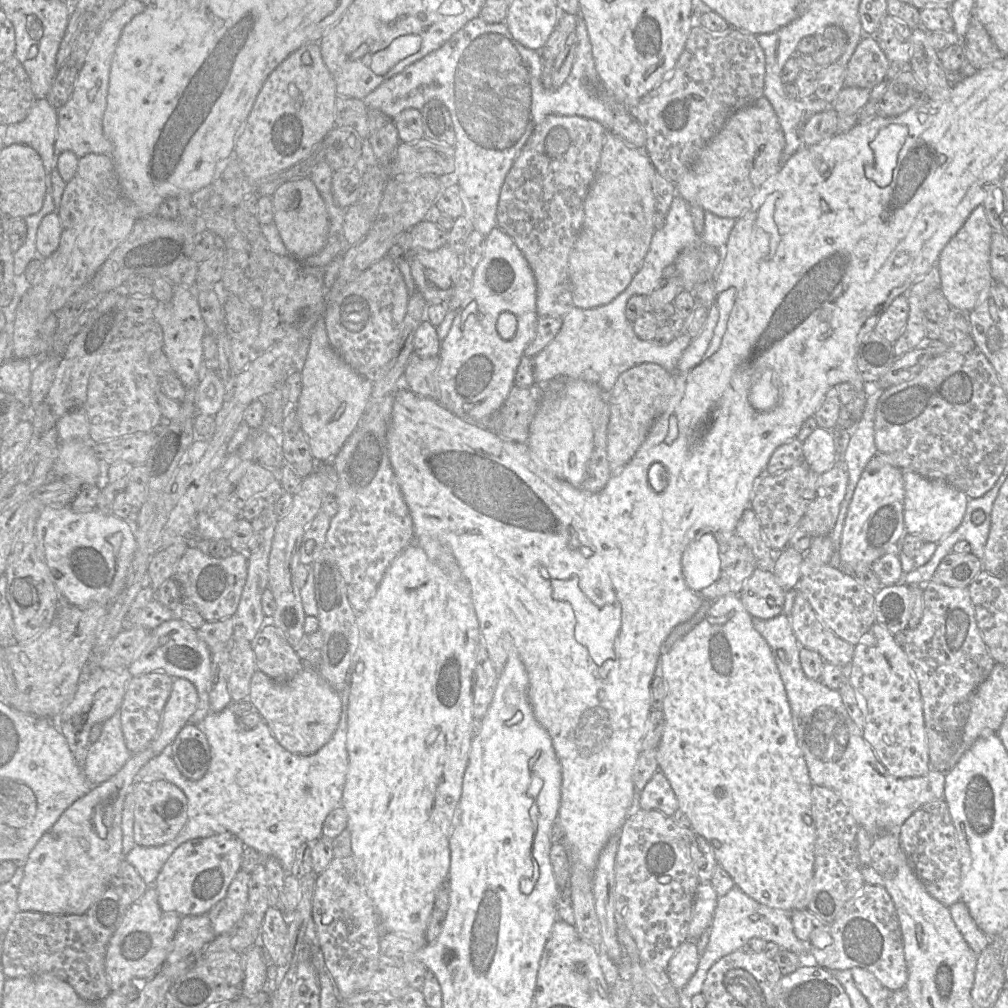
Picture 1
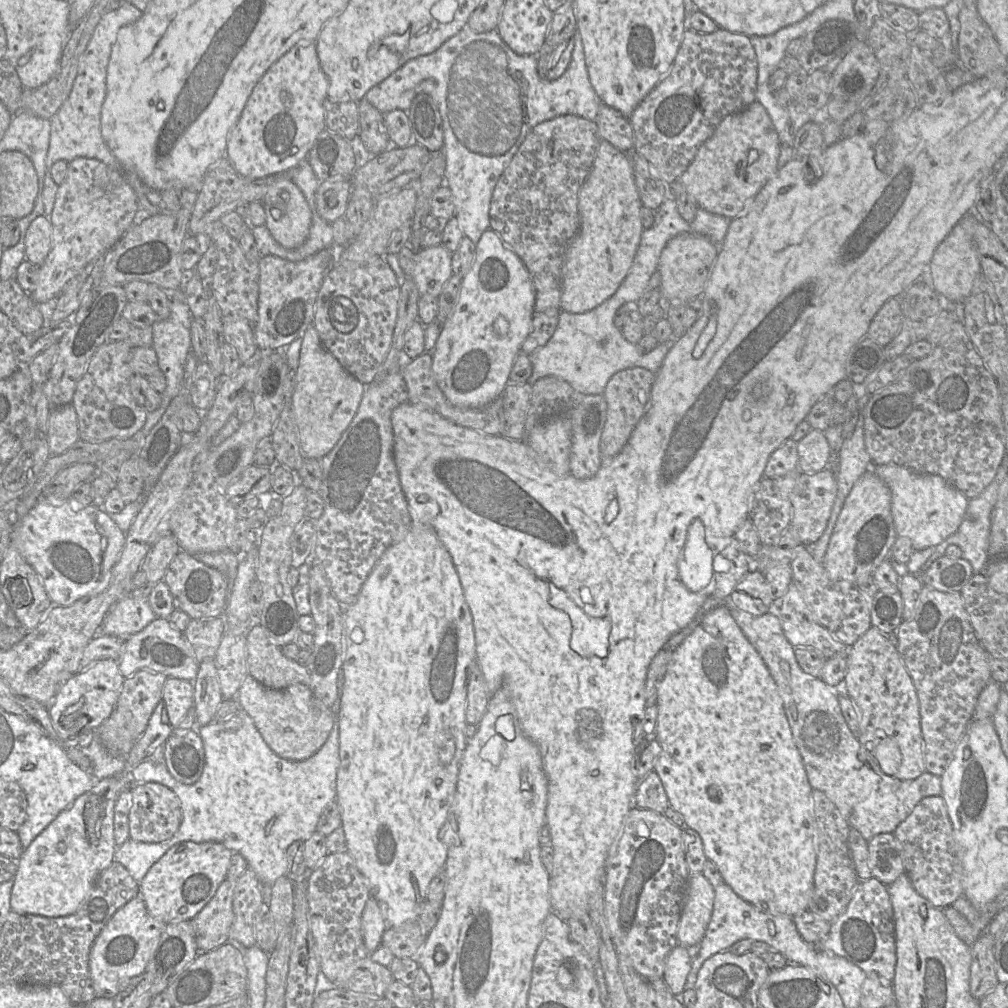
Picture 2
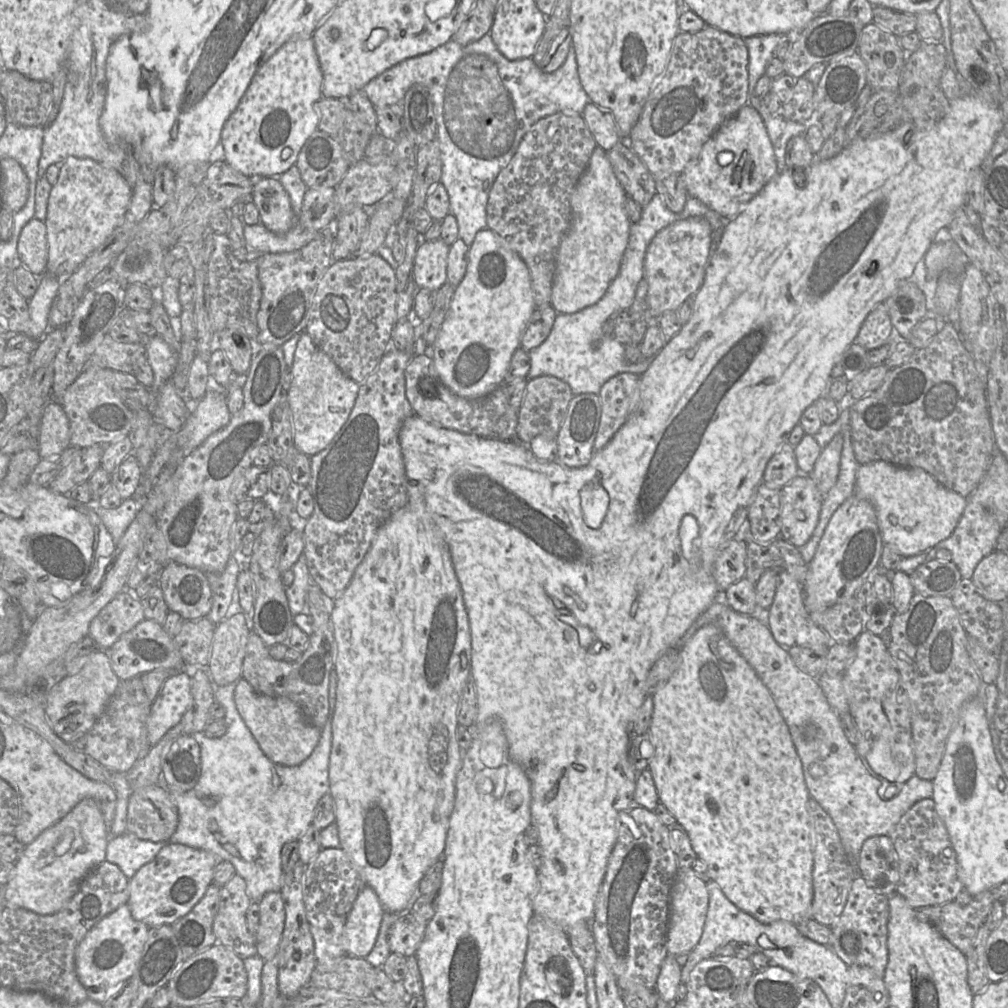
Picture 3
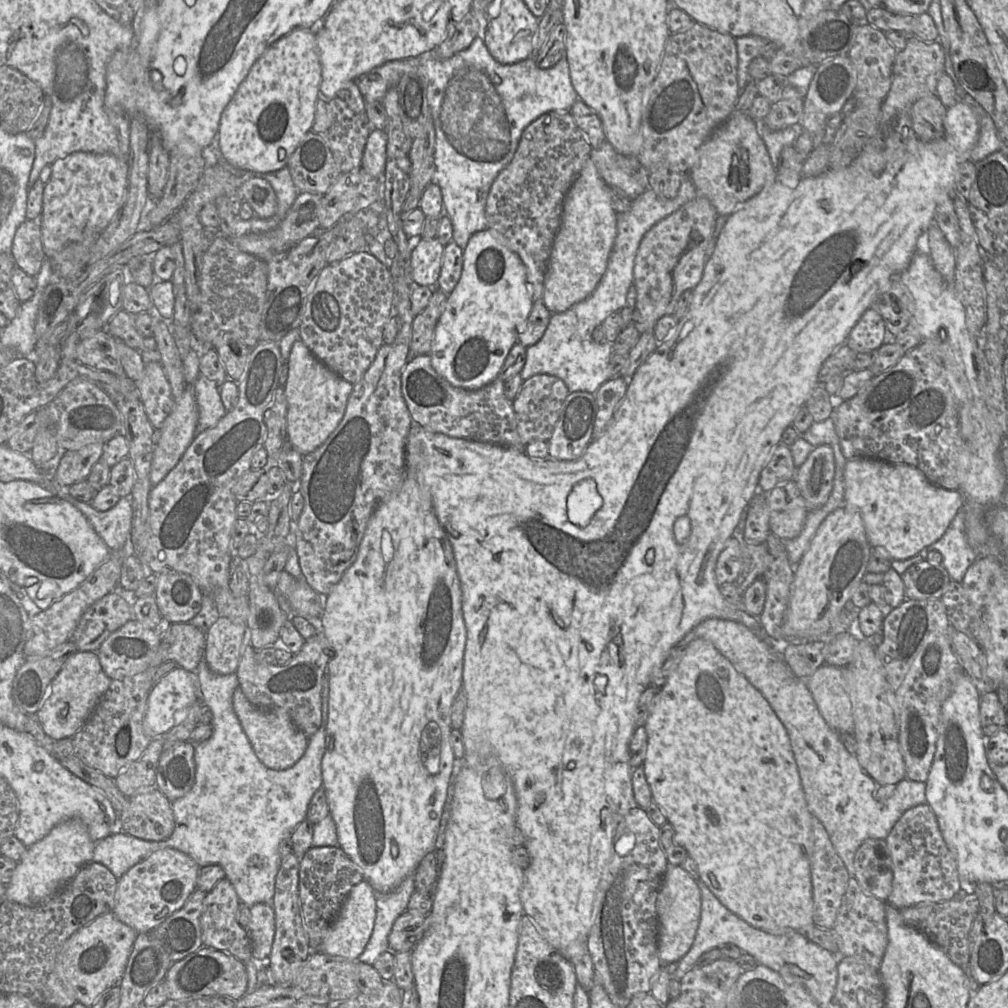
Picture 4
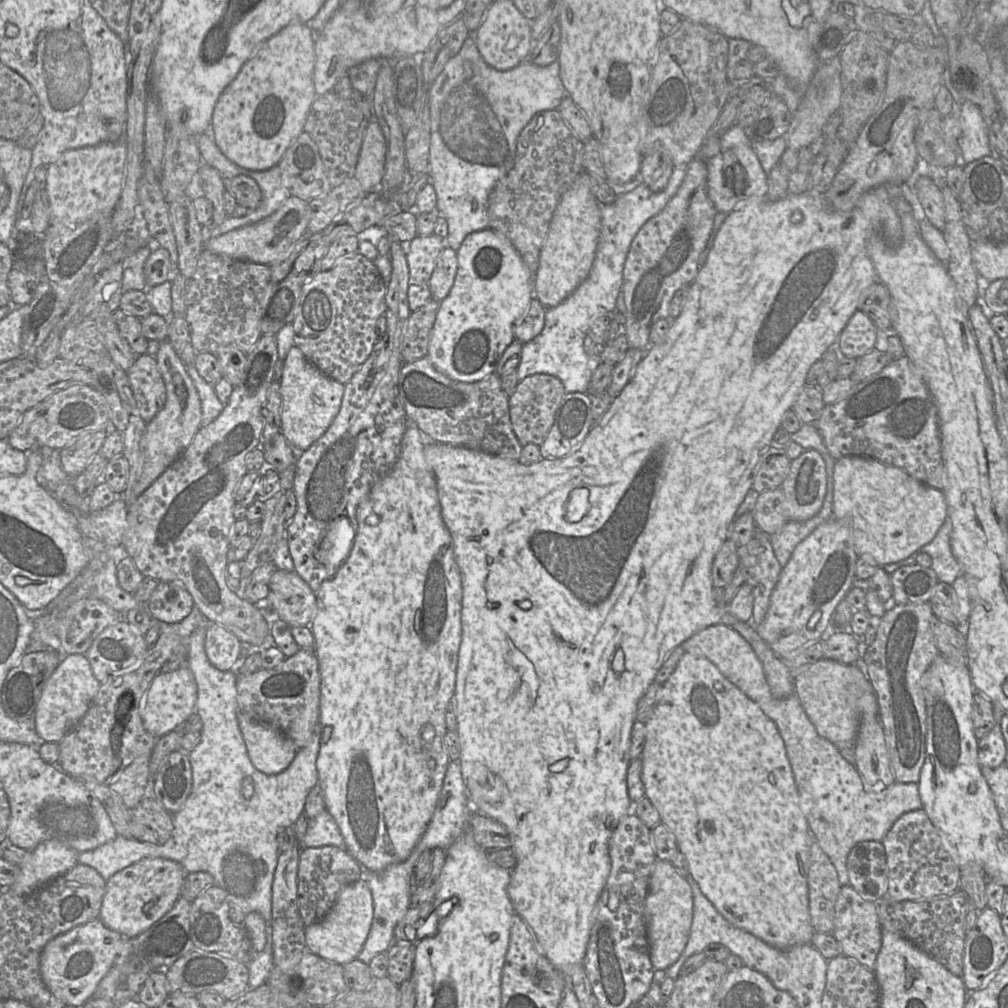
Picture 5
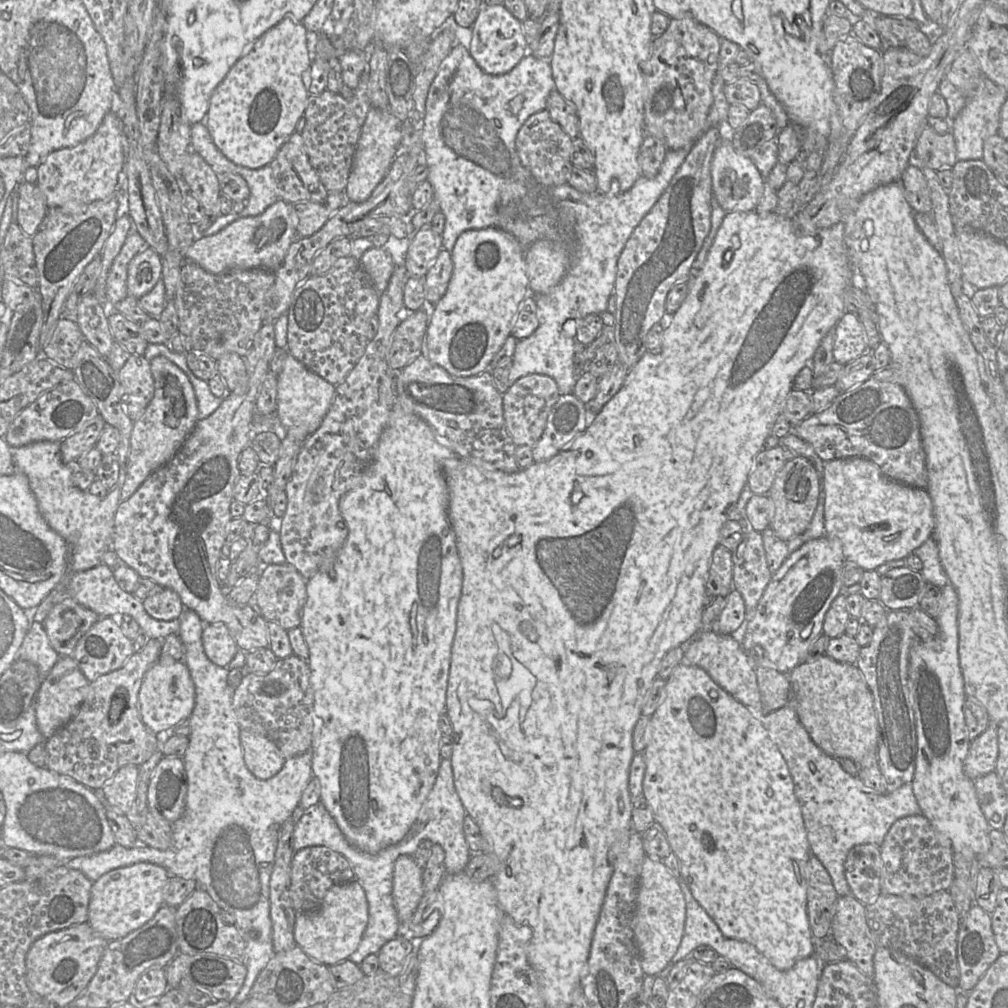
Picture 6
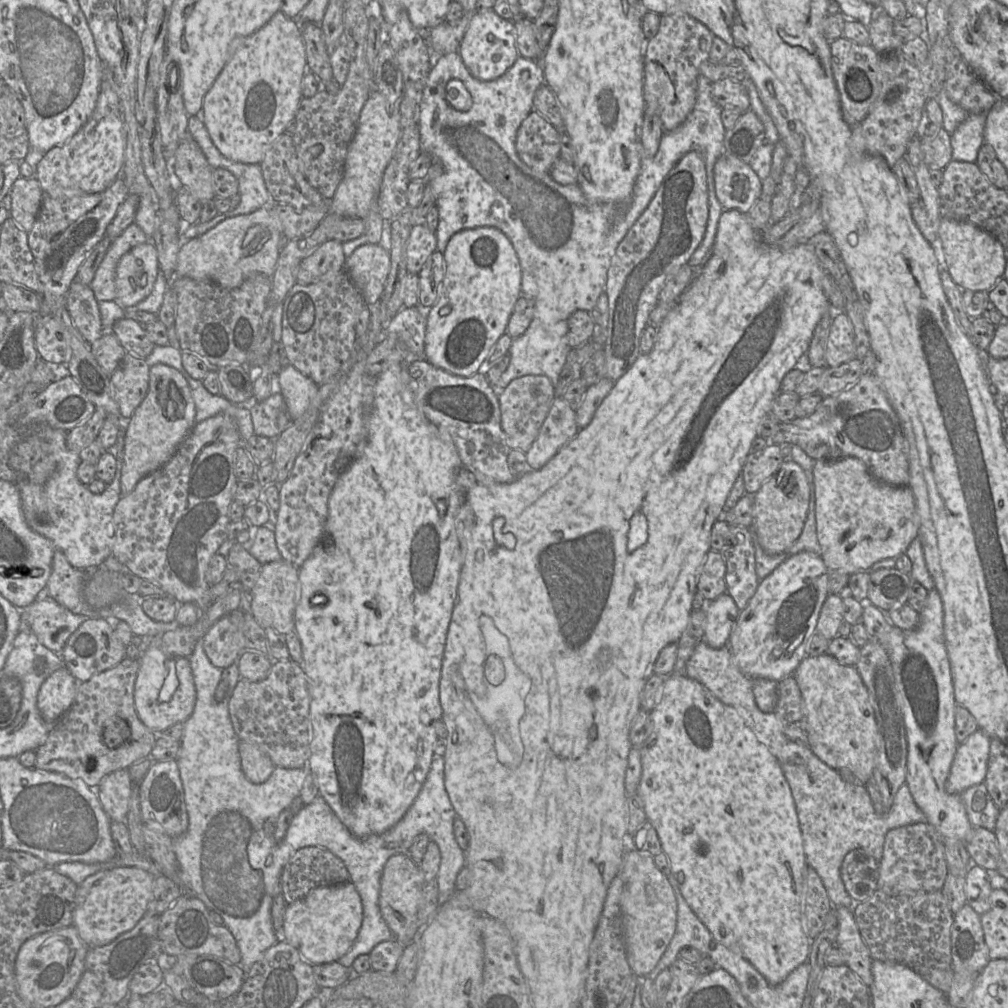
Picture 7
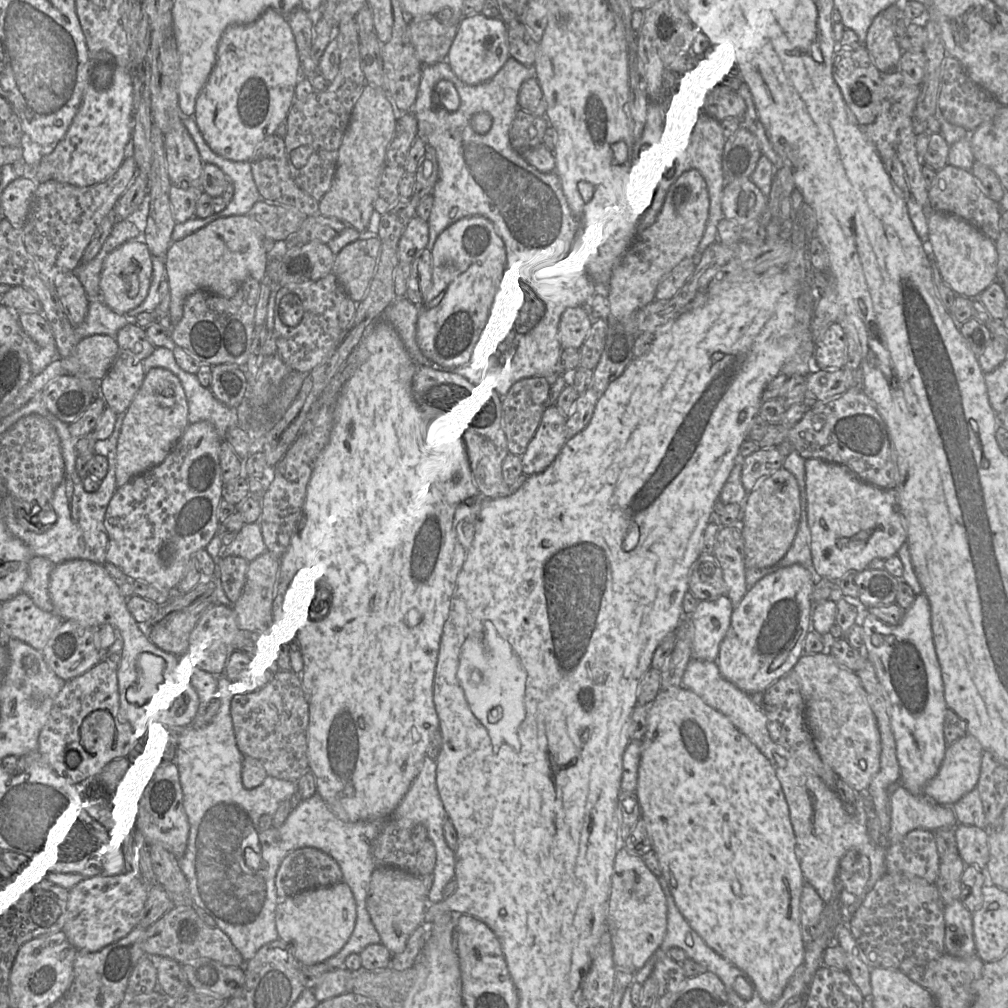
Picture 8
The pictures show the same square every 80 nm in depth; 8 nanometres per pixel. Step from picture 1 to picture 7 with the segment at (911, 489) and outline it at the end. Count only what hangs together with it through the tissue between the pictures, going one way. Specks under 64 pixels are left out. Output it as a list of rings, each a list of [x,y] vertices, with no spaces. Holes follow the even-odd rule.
[[[856,457],[816,460],[813,493],[820,556],[830,572],[849,575],[870,572],[876,562],[905,554],[910,543],[919,536],[920,518],[912,490],[908,486],[892,486],[876,479]]]

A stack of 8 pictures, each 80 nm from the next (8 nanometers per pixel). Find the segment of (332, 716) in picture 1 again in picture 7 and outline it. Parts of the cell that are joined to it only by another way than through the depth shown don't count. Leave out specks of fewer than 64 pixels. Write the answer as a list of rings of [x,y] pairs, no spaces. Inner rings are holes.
[[[240,741],[239,754],[241,769],[251,783],[265,782],[275,770],[275,765],[271,759],[254,744]]]

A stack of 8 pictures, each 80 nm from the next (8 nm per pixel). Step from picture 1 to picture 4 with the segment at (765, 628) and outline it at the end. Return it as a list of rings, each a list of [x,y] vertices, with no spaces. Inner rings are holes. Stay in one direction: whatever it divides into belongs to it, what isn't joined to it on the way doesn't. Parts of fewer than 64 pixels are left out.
[[[719,618],[706,619],[694,627],[675,646],[686,647],[695,639],[705,639],[727,658],[733,667],[742,674],[767,700],[785,727],[810,813],[826,829],[833,847],[843,861],[851,877],[854,875],[854,855],[867,839],[886,839],[894,825],[909,809],[927,803],[924,782],[903,779],[898,784],[882,785],[871,778],[860,766],[856,756],[851,755],[841,741],[840,733],[832,729],[820,714],[804,679],[796,677],[785,662],[780,644],[767,643],[749,628],[738,622]]]

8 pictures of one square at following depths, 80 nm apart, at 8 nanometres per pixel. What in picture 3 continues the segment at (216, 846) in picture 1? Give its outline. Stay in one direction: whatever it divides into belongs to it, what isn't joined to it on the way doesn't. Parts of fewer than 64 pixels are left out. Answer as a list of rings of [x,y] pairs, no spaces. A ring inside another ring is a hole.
[[[168,844],[167,846],[165,846],[160,850],[160,852],[156,855],[156,857],[152,861],[142,866],[136,872],[136,874],[129,879],[129,899],[127,901],[127,905],[129,906],[132,917],[137,921],[143,922],[150,928],[160,927],[164,924],[171,925],[179,918],[188,914],[193,909],[193,907],[200,901],[200,899],[204,896],[207,888],[212,884],[214,869],[217,866],[217,864],[220,863],[221,861],[225,860],[221,860],[219,856],[210,851],[192,848],[182,844]]]

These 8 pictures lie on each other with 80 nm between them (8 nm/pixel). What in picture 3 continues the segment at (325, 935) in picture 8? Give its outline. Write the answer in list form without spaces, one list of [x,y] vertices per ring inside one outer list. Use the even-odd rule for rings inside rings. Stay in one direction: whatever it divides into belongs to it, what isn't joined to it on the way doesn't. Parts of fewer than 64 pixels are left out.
[[[365,885],[356,897],[345,922],[342,946],[347,955],[365,958],[374,947],[384,907],[377,894]]]

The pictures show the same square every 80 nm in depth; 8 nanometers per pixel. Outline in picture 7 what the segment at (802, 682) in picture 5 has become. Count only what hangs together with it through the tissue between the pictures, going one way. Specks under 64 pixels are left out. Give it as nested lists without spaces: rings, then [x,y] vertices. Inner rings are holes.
[[[825,653],[806,656],[792,676],[802,695],[807,743],[812,752],[837,771],[850,769],[865,785],[876,765],[879,731],[868,690],[856,667],[841,664]]]

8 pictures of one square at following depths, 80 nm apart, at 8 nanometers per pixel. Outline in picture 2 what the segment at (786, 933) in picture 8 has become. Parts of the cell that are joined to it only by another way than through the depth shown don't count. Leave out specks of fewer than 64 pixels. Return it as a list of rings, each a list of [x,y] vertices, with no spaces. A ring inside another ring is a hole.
[[[717,607],[693,623],[692,632],[673,650],[657,693],[656,741],[659,744],[659,754],[655,759],[654,771],[662,782],[670,806],[682,814],[687,827],[699,834],[706,857],[716,864],[725,883],[738,896],[769,914],[794,917],[808,910],[817,861],[817,823],[813,808],[813,788],[809,783],[801,754],[795,745],[777,686],[762,658],[743,634],[728,607]]]

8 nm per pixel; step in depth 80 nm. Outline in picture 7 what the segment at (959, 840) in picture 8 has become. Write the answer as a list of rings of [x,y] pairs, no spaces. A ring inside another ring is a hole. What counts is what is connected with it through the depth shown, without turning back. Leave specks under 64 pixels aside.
[[[973,827],[965,845],[974,865],[987,871],[997,870],[1000,862],[1000,851],[993,831],[982,827]]]

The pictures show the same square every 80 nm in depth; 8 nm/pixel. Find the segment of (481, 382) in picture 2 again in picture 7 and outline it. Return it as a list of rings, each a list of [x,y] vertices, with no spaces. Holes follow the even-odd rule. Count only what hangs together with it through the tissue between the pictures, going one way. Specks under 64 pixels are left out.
[[[478,227],[474,229],[465,229],[460,232],[457,232],[450,238],[447,247],[443,252],[443,256],[446,264],[446,271],[444,279],[440,286],[440,294],[436,303],[426,310],[426,335],[424,342],[424,357],[428,362],[433,364],[434,366],[439,367],[447,372],[450,372],[458,376],[469,377],[482,370],[483,363],[486,357],[488,356],[491,348],[503,334],[507,334],[506,329],[509,318],[512,314],[516,301],[522,294],[521,267],[517,254],[510,240],[500,230],[492,227]]]

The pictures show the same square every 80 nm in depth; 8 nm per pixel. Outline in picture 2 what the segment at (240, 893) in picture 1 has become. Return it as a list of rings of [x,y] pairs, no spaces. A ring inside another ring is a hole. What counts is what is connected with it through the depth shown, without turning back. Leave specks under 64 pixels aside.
[[[225,879],[213,898],[190,921],[195,931],[197,949],[207,952],[230,941],[234,919],[233,899],[237,880]]]

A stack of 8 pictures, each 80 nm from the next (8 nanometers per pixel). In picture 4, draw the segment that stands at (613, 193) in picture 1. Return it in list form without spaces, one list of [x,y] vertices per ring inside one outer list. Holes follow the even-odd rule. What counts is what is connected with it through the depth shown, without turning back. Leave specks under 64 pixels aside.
[[[589,158],[569,189],[563,204],[561,225],[548,260],[542,303],[551,314],[562,313],[587,299],[602,279],[617,235],[617,213],[611,204],[611,188],[602,180]]]

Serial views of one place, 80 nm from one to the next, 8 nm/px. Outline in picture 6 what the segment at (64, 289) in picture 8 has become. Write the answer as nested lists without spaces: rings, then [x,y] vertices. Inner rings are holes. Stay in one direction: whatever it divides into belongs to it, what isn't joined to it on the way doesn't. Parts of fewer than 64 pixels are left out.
[[[93,294],[86,295],[78,304],[76,321],[88,342],[101,356],[107,357],[114,338],[109,326],[109,317]]]

